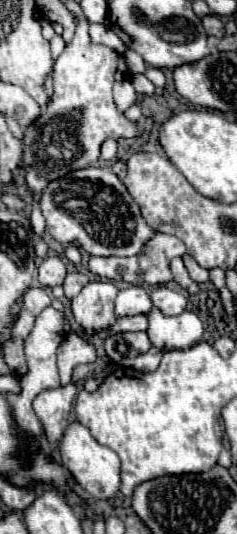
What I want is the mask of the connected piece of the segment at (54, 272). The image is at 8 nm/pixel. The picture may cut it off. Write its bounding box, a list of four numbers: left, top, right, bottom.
[38,255,66,287]

